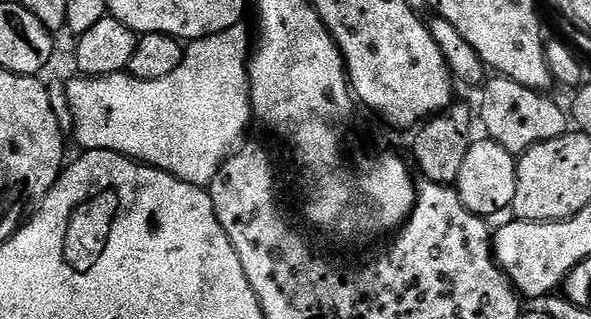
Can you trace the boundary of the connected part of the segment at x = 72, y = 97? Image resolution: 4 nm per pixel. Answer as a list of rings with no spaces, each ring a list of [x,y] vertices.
[[[244,25],[232,26],[206,38],[192,39],[185,46],[183,64],[179,64],[171,76],[163,76],[163,80],[139,80],[128,72],[71,79],[65,94],[69,97],[73,134],[81,145],[80,149],[124,154],[192,186],[209,187],[219,168],[246,137],[245,129],[253,118],[253,103],[249,100],[251,30]]]

